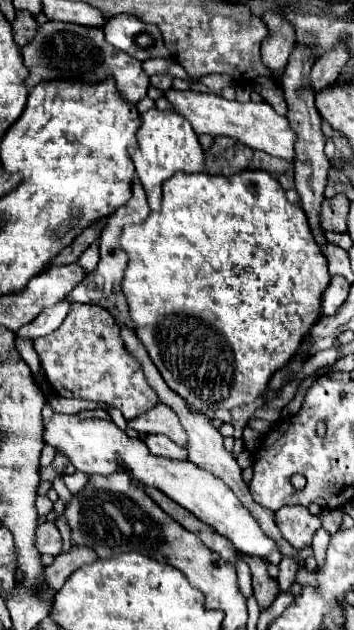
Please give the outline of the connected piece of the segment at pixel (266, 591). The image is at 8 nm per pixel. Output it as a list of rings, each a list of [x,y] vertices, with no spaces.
[[[242,555],[244,561],[250,565],[252,571],[252,587],[254,587],[254,597],[258,599],[260,607],[266,609],[268,605],[272,605],[272,601],[276,599],[276,595],[280,593],[278,583],[268,575],[266,571],[266,561],[264,559],[254,559],[248,555]]]

